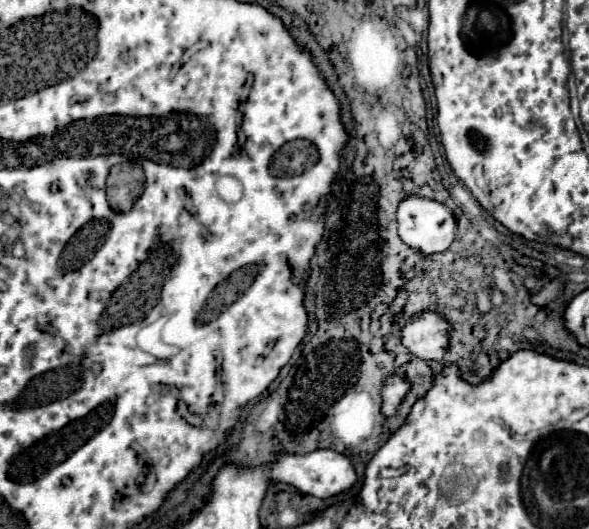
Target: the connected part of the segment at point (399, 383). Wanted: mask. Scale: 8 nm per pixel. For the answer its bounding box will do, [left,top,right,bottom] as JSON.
[381,375,411,419]

